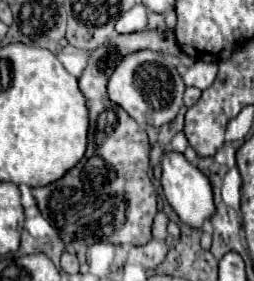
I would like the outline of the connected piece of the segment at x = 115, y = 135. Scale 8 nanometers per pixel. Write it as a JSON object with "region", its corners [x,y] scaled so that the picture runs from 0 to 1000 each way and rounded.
{"region":[[[598,103],[520,125],[457,125],[441,146],[370,174],[307,281],[354,402],[339,552],[236,644],[126,673],[165,772],[197,786],[252,865],[331,858],[339,872],[362,872],[409,858],[449,872],[575,872],[598,851],[598,786],[622,751],[622,722],[591,644],[583,480],[551,438],[535,438],[496,395],[449,381],[417,338],[417,295],[449,238],[488,196],[551,174],[630,181],[677,203],[709,189],[709,167],[677,132],[638,139],[630,117]]]}

